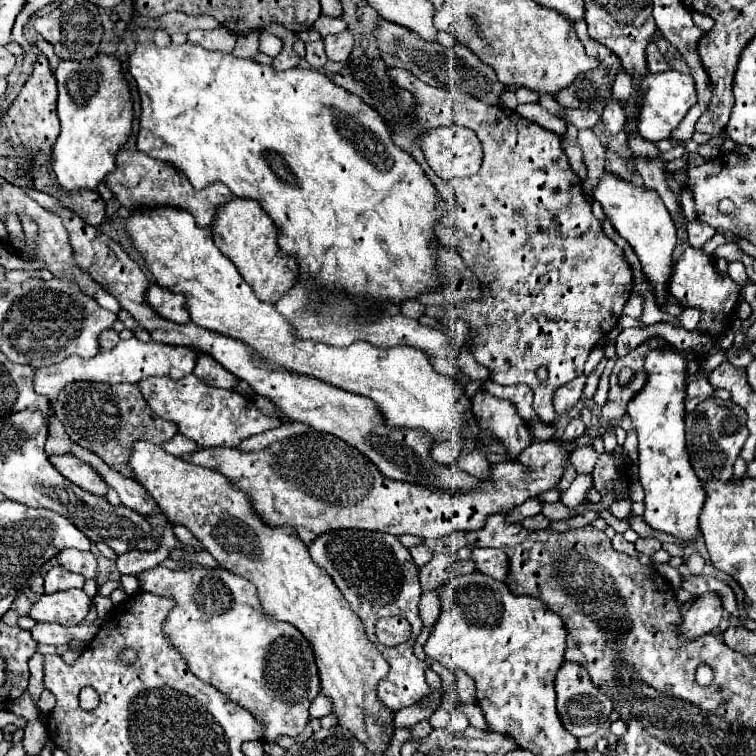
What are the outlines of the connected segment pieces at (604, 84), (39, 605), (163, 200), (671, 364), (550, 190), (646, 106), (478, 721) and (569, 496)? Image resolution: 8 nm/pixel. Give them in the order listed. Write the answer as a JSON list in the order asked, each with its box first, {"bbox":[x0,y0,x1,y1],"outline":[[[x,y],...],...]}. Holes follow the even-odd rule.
[{"bbox":[555,19,621,113],"outline":[[[585,19],[575,21],[575,29],[585,51],[601,61],[601,69],[595,69],[593,73],[585,73],[577,77],[577,81],[569,89],[563,89],[561,93],[557,93],[555,99],[567,109],[593,109],[601,113],[601,109],[605,107],[607,89],[619,71],[621,61],[613,51],[609,51],[605,45],[589,37]]]},{"bbox":[29,589,91,625],"outline":[[[69,589],[57,593],[43,593],[29,609],[29,617],[35,621],[59,623],[59,625],[79,625],[87,611],[91,609],[91,599],[83,589]]]},{"bbox":[107,149,231,227],"outline":[[[121,149],[117,153],[117,169],[107,175],[107,185],[111,187],[119,203],[129,211],[151,209],[153,205],[181,207],[195,217],[199,227],[209,227],[213,223],[213,217],[217,215],[217,209],[231,199],[231,191],[223,183],[213,183],[201,191],[195,191],[189,179],[173,165],[153,159],[143,151],[127,151],[127,149]]]},{"bbox":[627,351,705,541],"outline":[[[651,351],[645,357],[647,385],[627,407],[639,437],[639,483],[645,491],[645,523],[679,541],[695,541],[697,517],[705,503],[705,489],[695,475],[685,449],[685,369],[687,359],[677,351]]]},{"bbox":[386,69,633,425],"outline":[[[389,69],[387,73],[393,83],[401,89],[411,91],[415,97],[417,118],[412,126],[402,127],[399,120],[386,122],[393,143],[409,153],[425,171],[425,177],[435,185],[441,197],[441,209],[445,211],[445,219],[437,225],[437,239],[445,245],[451,245],[465,265],[473,269],[481,285],[485,285],[489,297],[481,297],[481,301],[463,301],[455,309],[459,319],[469,323],[469,317],[491,317],[491,323],[485,327],[473,327],[469,323],[469,333],[465,341],[471,341],[469,351],[475,361],[489,369],[491,379],[501,385],[525,383],[535,391],[533,409],[537,417],[551,425],[557,415],[551,405],[551,395],[561,385],[573,381],[583,373],[583,365],[591,353],[591,349],[617,325],[623,307],[633,291],[633,275],[631,265],[627,263],[623,249],[617,247],[603,231],[597,217],[591,213],[591,205],[585,201],[581,179],[569,167],[567,155],[561,147],[561,137],[541,125],[523,119],[517,111],[485,105],[477,101],[475,95],[449,91],[425,85],[417,81],[405,69]],[[463,125],[477,133],[485,157],[477,175],[467,179],[451,179],[445,181],[425,161],[425,157],[415,143],[415,139],[425,131],[437,127]],[[537,369],[545,369],[549,373],[547,381],[537,379]]]},{"bbox":[637,69,697,143],"outline":[[[673,69],[657,73],[657,75],[651,75],[651,73],[645,75],[641,81],[641,87],[645,89],[645,93],[641,97],[641,109],[639,109],[641,113],[637,117],[637,133],[647,141],[657,143],[661,139],[667,139],[669,133],[679,127],[685,113],[697,103],[697,91],[693,85],[693,77],[673,71]]]},{"bbox":[456,702,489,731],"outline":[[[458,702],[456,706],[456,708],[462,711],[466,715],[466,717],[469,717],[471,726],[483,731],[489,731],[483,712],[478,703],[465,704],[462,702]]]},{"bbox":[560,474,593,507],"outline":[[[578,474],[569,489],[560,496],[560,501],[567,507],[575,507],[583,502],[585,493],[593,486],[593,478]]]}]

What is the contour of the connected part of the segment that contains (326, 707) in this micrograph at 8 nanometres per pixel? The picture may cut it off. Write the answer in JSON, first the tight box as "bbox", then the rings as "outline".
{"bbox":[309,693,331,719],"outline":[[[319,693],[319,695],[317,695],[317,699],[311,703],[309,715],[311,715],[311,717],[321,719],[321,717],[325,717],[325,715],[329,715],[329,713],[331,713],[331,701],[329,701],[323,693]]]}

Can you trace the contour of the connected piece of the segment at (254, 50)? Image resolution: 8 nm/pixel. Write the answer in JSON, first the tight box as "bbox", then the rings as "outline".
{"bbox":[233,33,259,59],"outline":[[[247,33],[237,37],[237,45],[233,49],[233,55],[239,59],[251,59],[253,55],[259,53],[259,39],[257,33]]]}

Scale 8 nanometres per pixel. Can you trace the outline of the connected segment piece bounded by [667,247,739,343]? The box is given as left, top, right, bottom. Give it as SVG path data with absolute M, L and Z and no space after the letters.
M687 247L683 255L675 261L673 273L669 279L669 295L673 295L681 307L697 307L701 309L703 317L697 325L697 331L707 335L713 343L717 343L725 331L731 329L731 313L739 301L739 285L731 277L723 277L715 271L713 255L705 255L699 249Z

